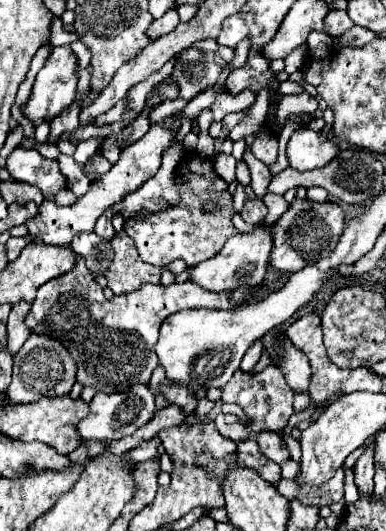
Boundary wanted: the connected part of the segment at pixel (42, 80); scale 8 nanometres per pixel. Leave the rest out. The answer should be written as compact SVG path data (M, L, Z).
M69 45L63 47L53 47L49 59L45 61L43 69L37 73L33 91L29 101L23 107L23 115L31 125L41 125L45 121L51 121L53 117L57 117L65 107L71 105L71 101L75 99L75 87L77 87L77 57L73 55Z

